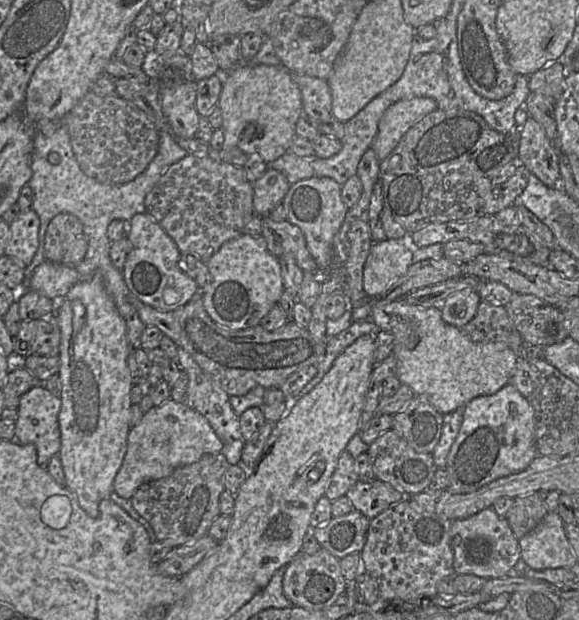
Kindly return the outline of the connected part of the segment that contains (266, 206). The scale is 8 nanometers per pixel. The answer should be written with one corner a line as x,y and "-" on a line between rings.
267,169
265,174
253,183
254,214
260,217
269,216
271,211
282,203
290,186
283,173

